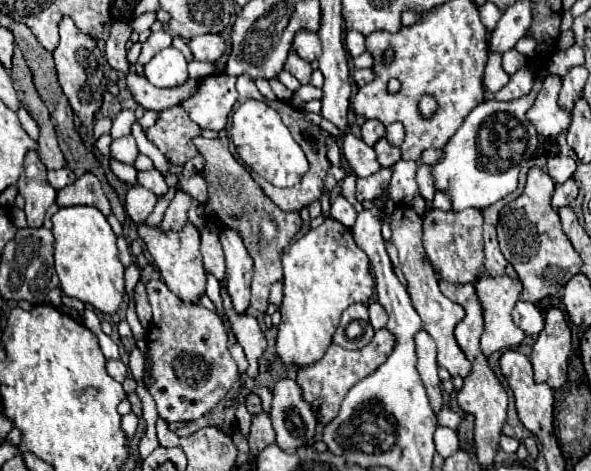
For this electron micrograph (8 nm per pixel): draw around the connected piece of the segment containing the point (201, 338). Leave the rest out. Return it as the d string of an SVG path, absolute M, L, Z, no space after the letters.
M162 279L148 281L146 291L154 313L146 333L152 373L152 385L148 391L164 421L186 423L198 419L214 409L240 379L236 361L228 349L226 329L214 311L196 303L184 303Z

